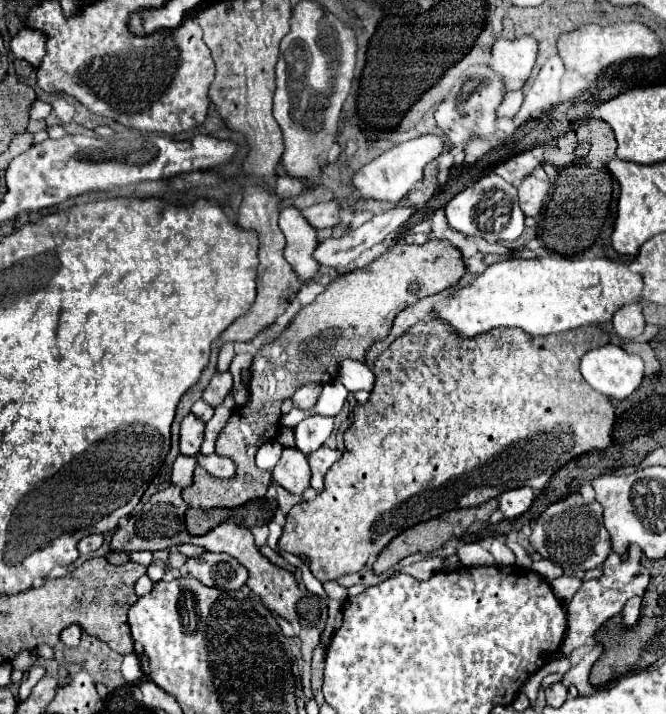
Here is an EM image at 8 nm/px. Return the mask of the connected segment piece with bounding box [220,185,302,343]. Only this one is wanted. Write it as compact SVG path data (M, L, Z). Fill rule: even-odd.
M248 185L244 189L244 201L240 205L240 215L238 215L238 225L244 231L256 231L258 233L258 255L260 255L260 265L258 265L258 277L256 277L256 301L250 307L250 311L242 317L238 317L228 329L224 329L224 333L220 333L220 341L222 343L236 343L236 341L252 341L260 331L264 331L266 327L270 327L278 315L282 315L286 311L286 307L290 305L290 301L296 297L296 293L302 287L302 281L296 277L296 273L292 273L292 265L288 265L288 261L284 259L284 235L278 229L278 203L280 199L276 195L272 195L270 191L262 189L262 187L254 187Z

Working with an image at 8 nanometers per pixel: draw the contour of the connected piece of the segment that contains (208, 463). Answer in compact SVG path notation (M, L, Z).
M198 453L196 455L196 461L198 461L198 465L200 467L204 467L210 475L214 475L214 477L232 477L234 473L236 473L236 467L234 467L234 463L230 461L230 459L226 459L226 457L220 457L220 455L216 455L216 453L212 453L212 455L202 455L202 453Z

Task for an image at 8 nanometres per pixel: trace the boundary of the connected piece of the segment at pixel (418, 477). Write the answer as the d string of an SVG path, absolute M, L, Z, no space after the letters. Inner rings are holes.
M432 317L428 321L416 323L406 335L398 337L384 353L378 355L374 363L374 373L376 373L376 385L370 393L370 399L362 405L354 407L354 421L350 429L344 433L344 445L346 451L342 453L342 459L332 465L332 469L324 475L324 491L318 493L314 499L298 503L296 507L290 509L286 515L286 525L282 531L282 537L278 541L278 549L292 553L296 557L304 557L308 561L308 569L312 575L326 583L334 581L342 575L358 573L370 559L374 559L396 535L406 531L408 527L434 519L446 511L454 509L464 509L464 507L474 507L482 505L488 499L498 497L500 493L514 489L514 487L530 487L534 491L544 489L544 485L550 481L550 477L566 465L570 459L588 453L592 449L606 449L612 443L612 425L614 425L614 407L608 397L602 393L596 393L580 375L580 359L586 351L594 347L602 347L608 343L608 335L598 327L598 325L588 325L580 327L574 331L566 333L556 333L556 335L546 335L546 337L530 337L522 329L516 327L504 327L504 329L490 329L484 333L484 337L456 337L440 317Z

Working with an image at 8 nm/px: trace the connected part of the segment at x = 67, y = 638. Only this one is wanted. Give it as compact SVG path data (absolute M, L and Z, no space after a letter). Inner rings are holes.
M70 625L70 627L66 627L66 629L60 633L60 639L62 639L64 645L76 647L76 645L80 643L80 635L82 635L80 625Z

